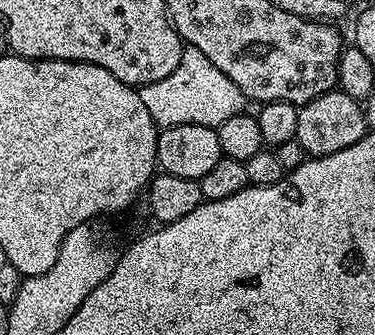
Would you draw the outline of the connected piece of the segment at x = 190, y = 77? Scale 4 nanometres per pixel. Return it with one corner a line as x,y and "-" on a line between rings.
187,47
181,61
177,61
177,69
169,73
169,77
161,77
161,81
153,81
149,85
138,88
141,101
145,101
145,109
149,109
149,117
153,117
156,127
162,129
173,125
205,125
219,128
229,117
244,114
245,96
241,89
205,53
196,47

